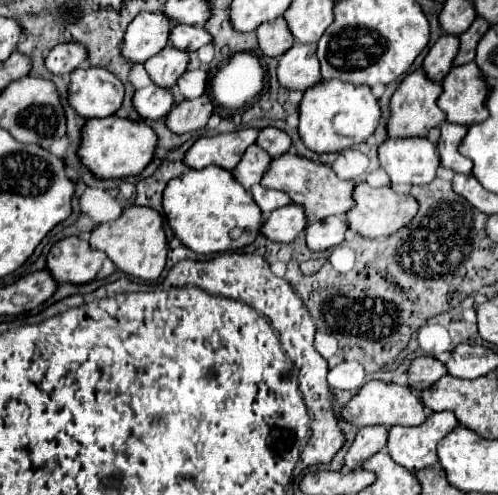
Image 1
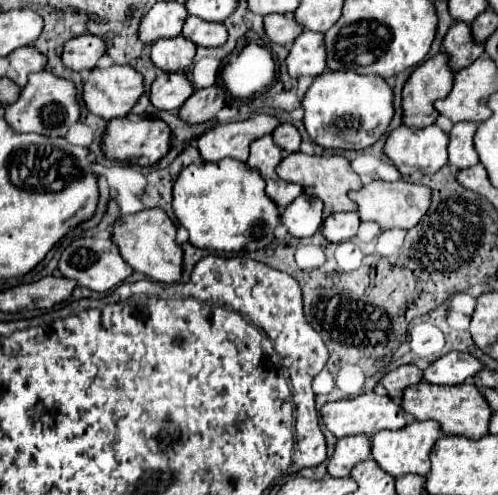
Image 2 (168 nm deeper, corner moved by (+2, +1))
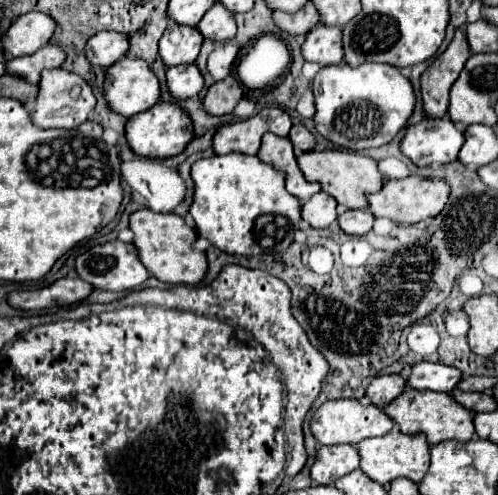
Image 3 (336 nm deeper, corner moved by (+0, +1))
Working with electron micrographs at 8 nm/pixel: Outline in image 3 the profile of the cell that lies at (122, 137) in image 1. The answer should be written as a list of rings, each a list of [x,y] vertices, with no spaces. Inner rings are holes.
[[[161,102],[161,104],[155,104],[153,108],[149,108],[147,112],[139,112],[135,116],[131,116],[125,126],[125,138],[135,154],[139,154],[143,158],[165,160],[165,158],[171,158],[171,156],[183,152],[183,148],[191,142],[191,138],[193,138],[191,120],[175,104]]]

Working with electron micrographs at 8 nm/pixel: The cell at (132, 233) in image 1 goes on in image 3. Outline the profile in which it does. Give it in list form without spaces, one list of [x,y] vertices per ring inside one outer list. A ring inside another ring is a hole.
[[[149,208],[137,210],[129,216],[129,228],[135,232],[133,244],[137,248],[139,260],[149,274],[159,278],[165,284],[187,284],[195,286],[203,280],[207,270],[207,258],[203,252],[193,248],[193,240],[197,238],[195,230],[185,224],[185,220],[177,214],[157,214]]]

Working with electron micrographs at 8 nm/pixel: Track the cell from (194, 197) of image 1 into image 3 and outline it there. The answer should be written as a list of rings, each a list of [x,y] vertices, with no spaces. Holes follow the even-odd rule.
[[[227,154],[197,160],[191,168],[195,184],[193,204],[189,214],[195,220],[199,238],[235,256],[281,254],[299,228],[301,206],[295,196],[285,190],[283,172],[263,164],[257,156]]]

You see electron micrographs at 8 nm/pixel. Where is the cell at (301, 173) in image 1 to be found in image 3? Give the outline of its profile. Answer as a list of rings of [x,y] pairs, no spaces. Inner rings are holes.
[[[323,150],[323,152],[301,152],[297,156],[299,170],[303,172],[305,180],[309,182],[319,182],[323,192],[333,196],[337,204],[345,208],[365,208],[367,200],[365,194],[377,192],[383,184],[383,178],[377,170],[377,164],[373,158],[367,158],[363,154],[355,152],[343,152],[343,150]]]

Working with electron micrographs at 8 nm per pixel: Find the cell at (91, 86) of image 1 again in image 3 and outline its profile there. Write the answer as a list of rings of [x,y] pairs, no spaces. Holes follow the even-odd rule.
[[[123,58],[105,70],[103,96],[111,112],[129,118],[149,110],[159,98],[159,80],[139,58]]]

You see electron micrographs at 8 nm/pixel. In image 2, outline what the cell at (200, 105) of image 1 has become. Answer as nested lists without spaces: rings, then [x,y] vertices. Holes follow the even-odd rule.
[[[209,86],[205,90],[195,90],[195,94],[185,100],[179,108],[179,116],[185,122],[207,122],[217,116],[217,112],[225,106],[225,92],[219,86]]]

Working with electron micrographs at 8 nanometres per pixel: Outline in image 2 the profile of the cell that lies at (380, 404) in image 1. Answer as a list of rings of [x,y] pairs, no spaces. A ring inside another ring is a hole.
[[[367,392],[367,394],[361,394],[361,396],[351,398],[351,400],[327,402],[327,404],[321,406],[319,412],[321,412],[325,428],[335,438],[343,438],[343,436],[351,436],[351,434],[373,436],[379,430],[399,430],[399,428],[403,428],[407,424],[399,402],[387,398],[385,394],[375,394],[375,392]]]

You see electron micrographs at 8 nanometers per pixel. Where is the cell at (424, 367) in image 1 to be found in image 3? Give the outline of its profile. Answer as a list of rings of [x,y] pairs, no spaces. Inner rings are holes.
[[[385,374],[385,376],[375,376],[371,384],[367,386],[365,396],[371,398],[373,404],[377,406],[387,406],[391,404],[399,394],[403,394],[407,388],[407,380],[399,374]]]

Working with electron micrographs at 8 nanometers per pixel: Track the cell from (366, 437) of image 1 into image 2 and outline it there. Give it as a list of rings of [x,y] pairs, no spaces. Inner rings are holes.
[[[349,436],[341,438],[335,444],[335,452],[331,460],[327,462],[327,472],[333,478],[349,476],[351,468],[359,464],[361,460],[367,460],[371,456],[371,444],[365,436]]]

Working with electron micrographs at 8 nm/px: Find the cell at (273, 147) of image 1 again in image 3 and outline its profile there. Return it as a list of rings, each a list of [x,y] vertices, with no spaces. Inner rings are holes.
[[[295,124],[295,126],[291,128],[289,140],[291,140],[293,148],[299,150],[299,152],[309,152],[309,150],[313,150],[313,146],[315,146],[313,134],[311,134],[303,124]]]

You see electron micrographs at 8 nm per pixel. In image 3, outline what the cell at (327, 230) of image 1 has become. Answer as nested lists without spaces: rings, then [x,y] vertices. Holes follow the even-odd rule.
[[[345,210],[339,214],[337,224],[345,234],[365,236],[373,228],[373,214],[369,210]]]

